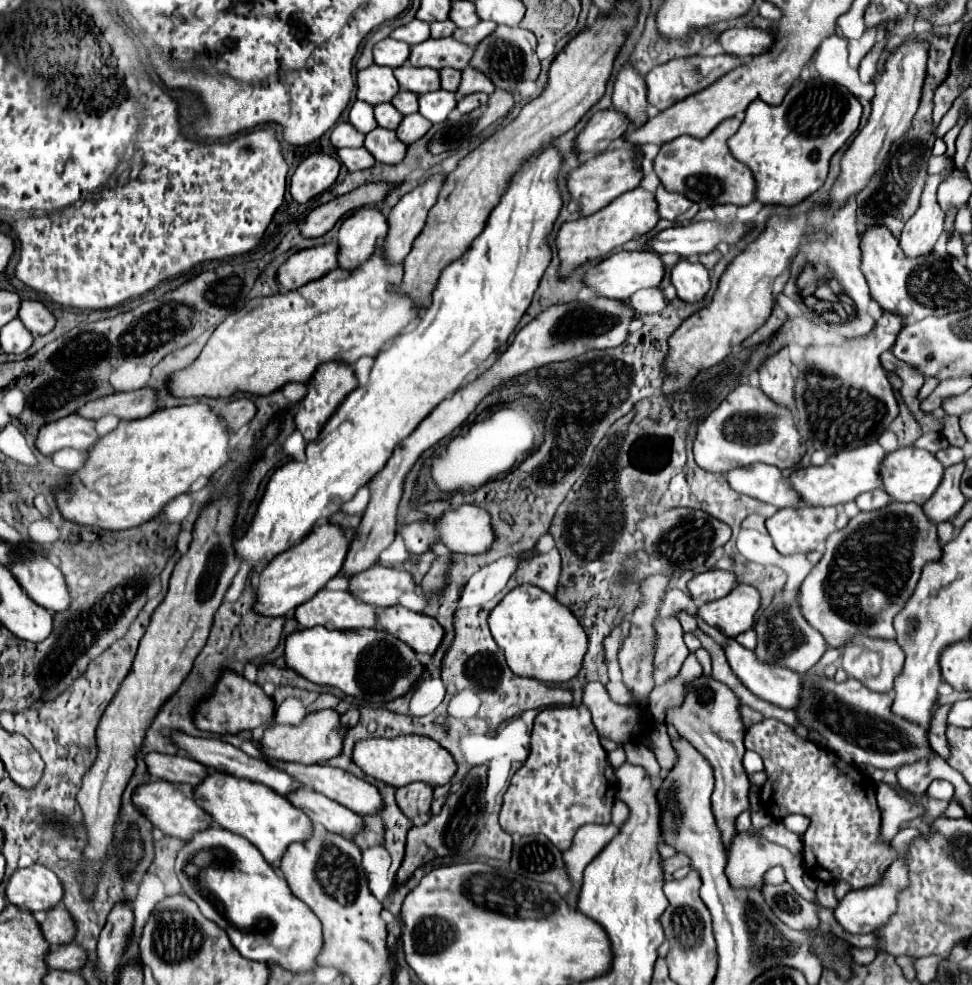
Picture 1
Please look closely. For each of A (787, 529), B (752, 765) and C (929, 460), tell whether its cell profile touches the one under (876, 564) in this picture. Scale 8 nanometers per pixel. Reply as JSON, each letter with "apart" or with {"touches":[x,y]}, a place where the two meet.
{"A":{"touches":[836,531]},"B":"apart","C":{"touches":[896,501]}}

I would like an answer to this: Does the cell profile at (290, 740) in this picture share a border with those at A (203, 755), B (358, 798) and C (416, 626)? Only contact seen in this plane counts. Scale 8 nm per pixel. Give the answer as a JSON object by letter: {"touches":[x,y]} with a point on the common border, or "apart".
{"A":{"touches":[265,760]},"B":{"touches":[298,763]},"C":"apart"}

